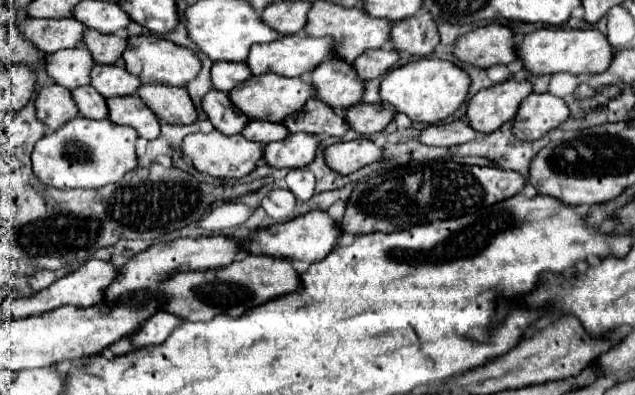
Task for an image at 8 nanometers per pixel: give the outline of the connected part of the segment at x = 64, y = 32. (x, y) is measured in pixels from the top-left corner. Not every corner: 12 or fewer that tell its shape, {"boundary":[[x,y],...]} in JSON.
{"boundary":[[27,18],[17,30],[51,54],[77,48],[87,28],[73,18]]}

